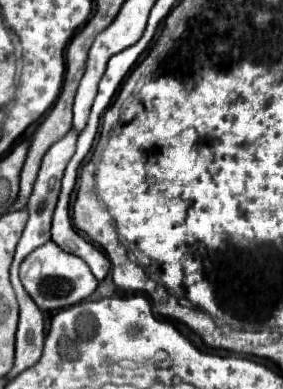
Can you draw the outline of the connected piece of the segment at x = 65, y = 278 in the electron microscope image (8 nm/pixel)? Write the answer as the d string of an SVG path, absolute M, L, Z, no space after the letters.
M47 242L31 252L31 256L23 260L19 274L23 288L41 310L59 310L63 306L73 306L89 298L97 288L97 280L95 276L91 276L87 264L83 264L83 260L79 260L77 256L61 252L55 242Z

